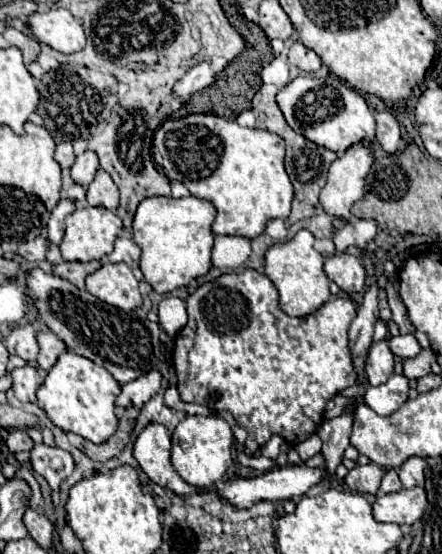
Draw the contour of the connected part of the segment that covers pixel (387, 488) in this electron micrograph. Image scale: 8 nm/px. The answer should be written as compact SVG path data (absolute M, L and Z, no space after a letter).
M387 469L383 479L381 479L381 487L379 491L381 493L393 493L393 491L399 491L401 489L401 481L397 477L397 471L395 469Z

